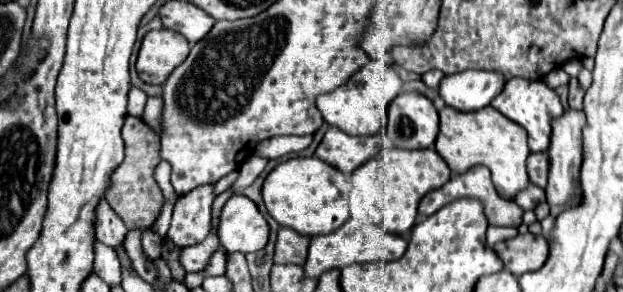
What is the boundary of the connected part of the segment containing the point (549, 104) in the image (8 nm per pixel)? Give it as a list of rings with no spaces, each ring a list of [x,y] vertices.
[[[520,77],[506,81],[500,95],[494,97],[494,101],[490,105],[494,109],[498,109],[504,117],[516,121],[518,125],[522,125],[528,131],[528,145],[530,145],[530,151],[534,151],[534,153],[548,149],[550,131],[552,131],[550,123],[552,123],[552,119],[556,119],[564,113],[564,107],[554,89],[550,89],[544,81],[524,81]]]

